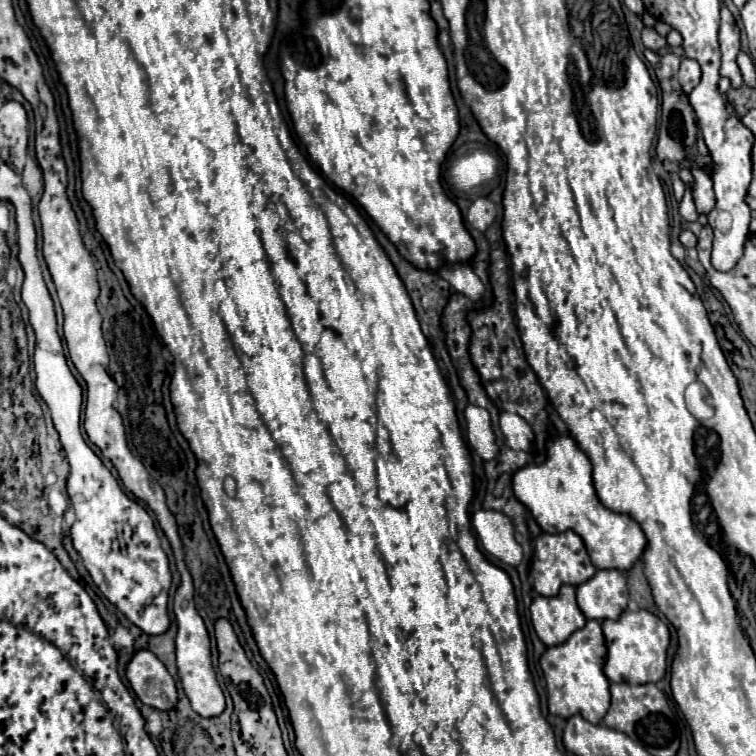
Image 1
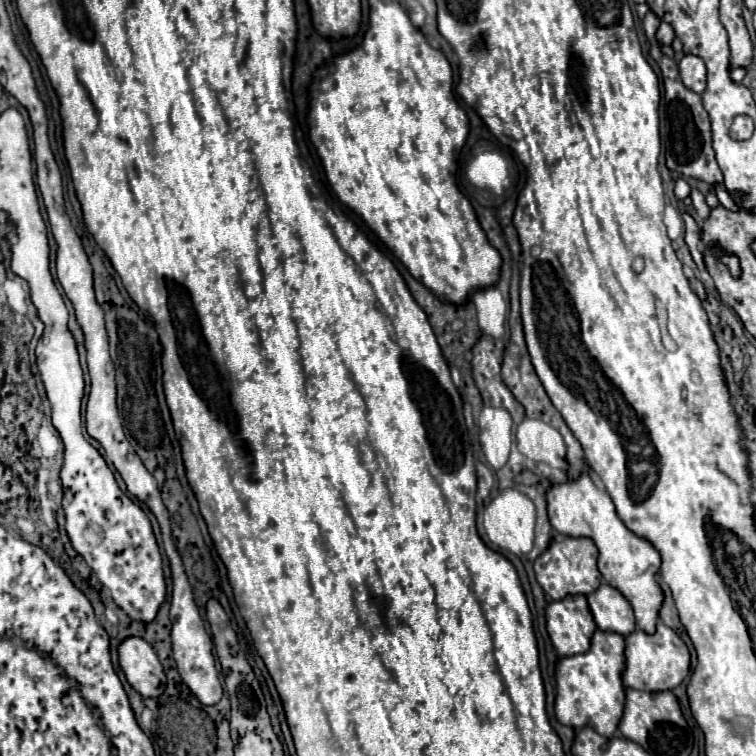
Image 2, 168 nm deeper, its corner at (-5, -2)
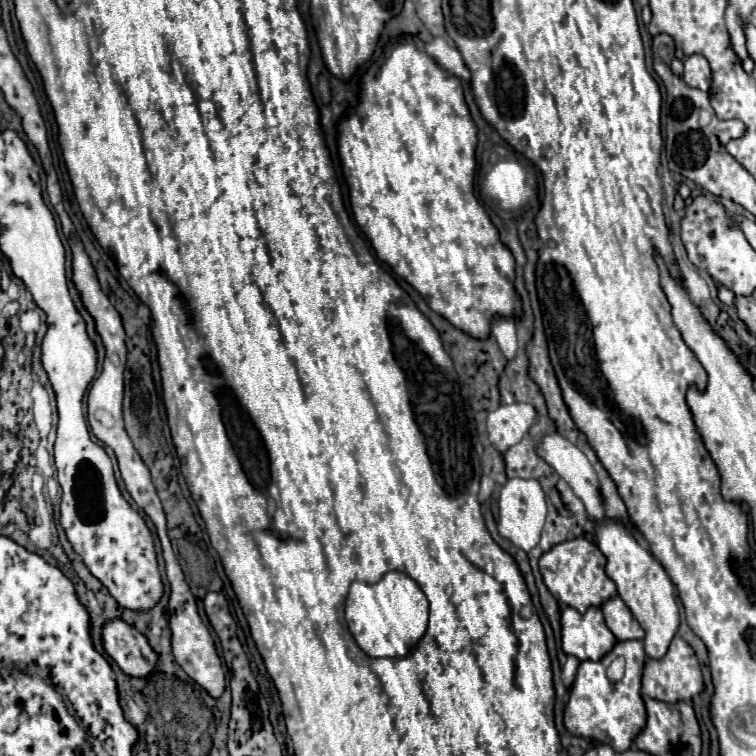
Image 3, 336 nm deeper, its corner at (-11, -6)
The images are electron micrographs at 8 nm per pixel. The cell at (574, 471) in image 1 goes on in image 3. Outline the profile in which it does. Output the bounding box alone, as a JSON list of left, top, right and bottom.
[594,520,680,660]

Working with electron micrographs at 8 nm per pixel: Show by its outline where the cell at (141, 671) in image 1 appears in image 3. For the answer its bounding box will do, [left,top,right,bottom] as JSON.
[102,618,156,676]

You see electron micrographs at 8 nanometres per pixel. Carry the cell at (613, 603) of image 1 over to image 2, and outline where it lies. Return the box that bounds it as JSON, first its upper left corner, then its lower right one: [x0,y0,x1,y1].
[586,584,636,636]

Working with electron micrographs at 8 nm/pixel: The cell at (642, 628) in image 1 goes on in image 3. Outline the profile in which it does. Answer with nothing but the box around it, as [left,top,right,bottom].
[642,636,704,702]

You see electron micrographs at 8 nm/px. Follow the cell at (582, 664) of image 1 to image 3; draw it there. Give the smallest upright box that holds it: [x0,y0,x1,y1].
[564,640,646,752]

